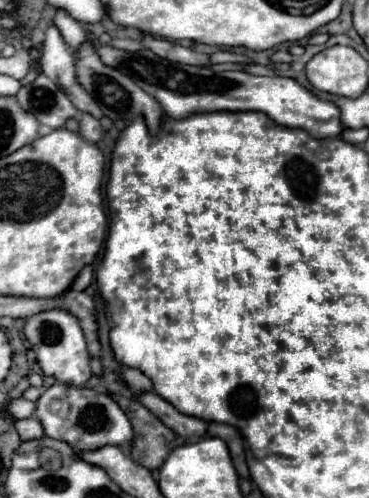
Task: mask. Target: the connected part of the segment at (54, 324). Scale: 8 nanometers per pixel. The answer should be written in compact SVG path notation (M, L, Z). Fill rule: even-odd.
M54 308L27 318L25 336L31 342L31 346L37 354L37 364L45 376L53 376L55 380L69 384L69 386L83 386L91 378L85 336L83 336L83 330L81 330L77 318L69 312Z

